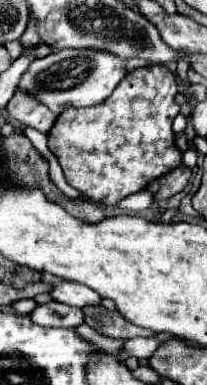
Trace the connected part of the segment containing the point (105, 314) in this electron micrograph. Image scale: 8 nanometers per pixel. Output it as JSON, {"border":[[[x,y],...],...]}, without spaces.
{"border":[[[103,305],[85,307],[85,323],[93,327],[97,333],[111,339],[131,339],[131,337],[151,337],[155,331],[147,331],[123,319],[119,311],[107,311]]]}

